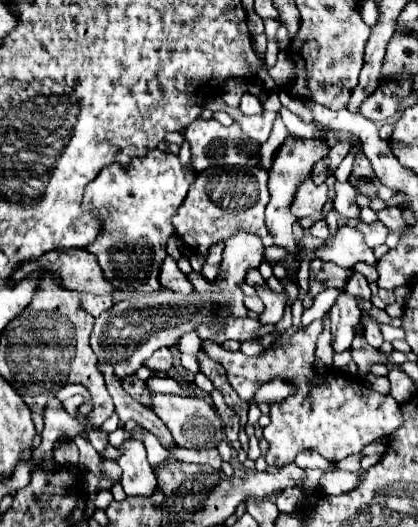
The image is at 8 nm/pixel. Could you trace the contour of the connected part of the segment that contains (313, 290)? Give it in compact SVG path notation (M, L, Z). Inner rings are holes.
M313 260L311 272L313 276L309 282L309 294L313 296L317 296L325 288L343 288L351 276L351 270L345 270L341 266L323 260Z

